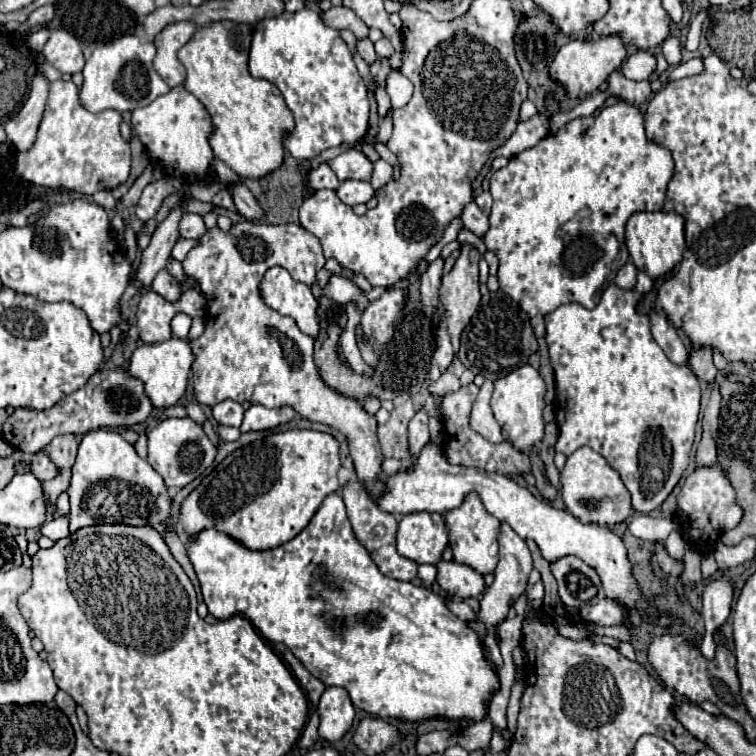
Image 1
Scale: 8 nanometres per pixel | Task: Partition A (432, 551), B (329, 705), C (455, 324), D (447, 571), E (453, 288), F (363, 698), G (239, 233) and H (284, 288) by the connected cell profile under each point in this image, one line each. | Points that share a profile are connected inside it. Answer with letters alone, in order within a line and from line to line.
A
B
C E
D
F
G
H

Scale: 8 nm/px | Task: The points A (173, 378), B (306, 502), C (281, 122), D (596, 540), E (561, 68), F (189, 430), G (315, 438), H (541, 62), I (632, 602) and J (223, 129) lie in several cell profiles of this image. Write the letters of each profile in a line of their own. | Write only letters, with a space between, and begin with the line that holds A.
A
B G
C J
D I
E
F
H

